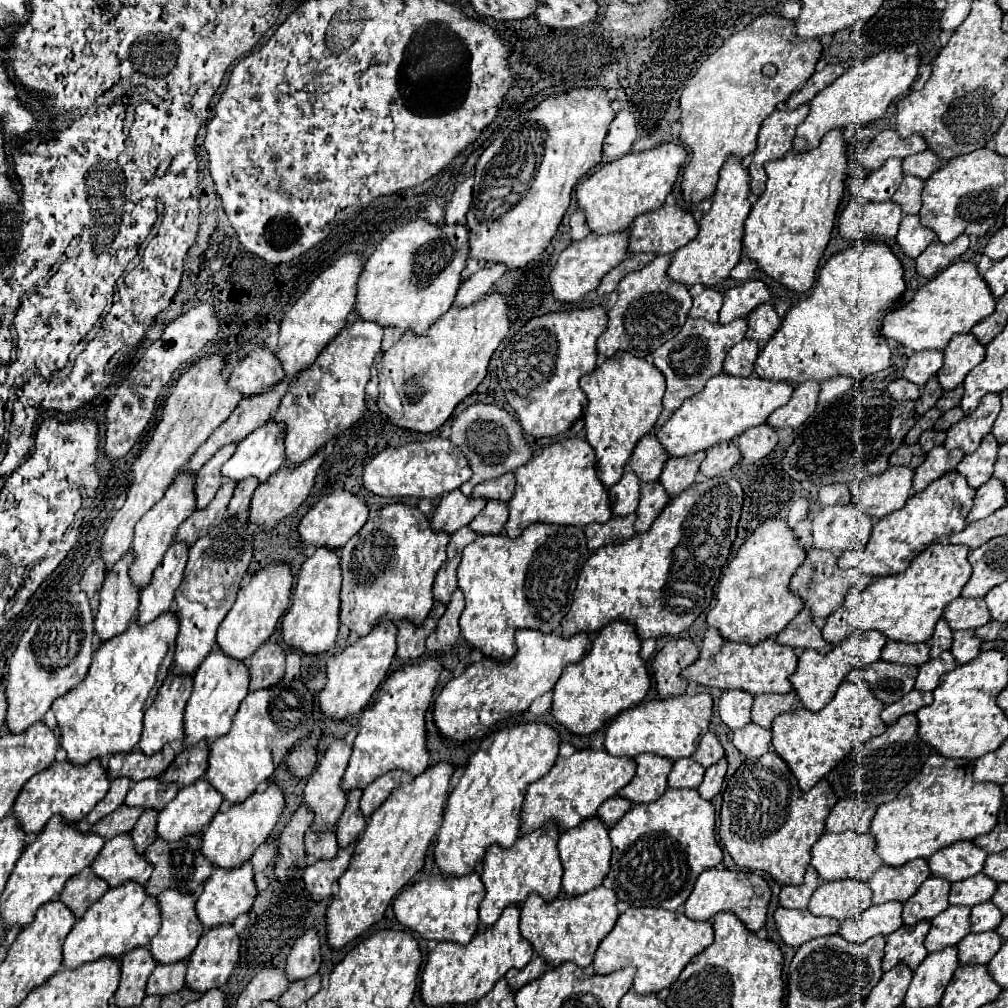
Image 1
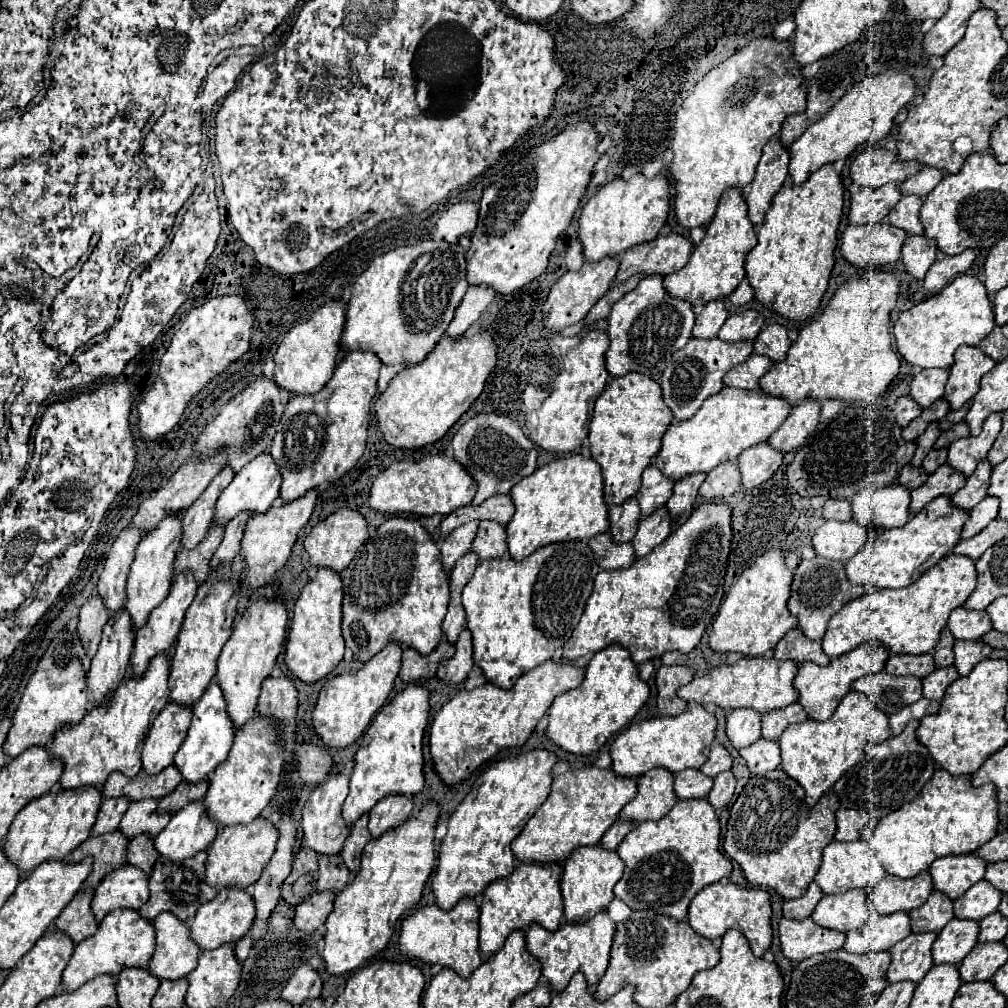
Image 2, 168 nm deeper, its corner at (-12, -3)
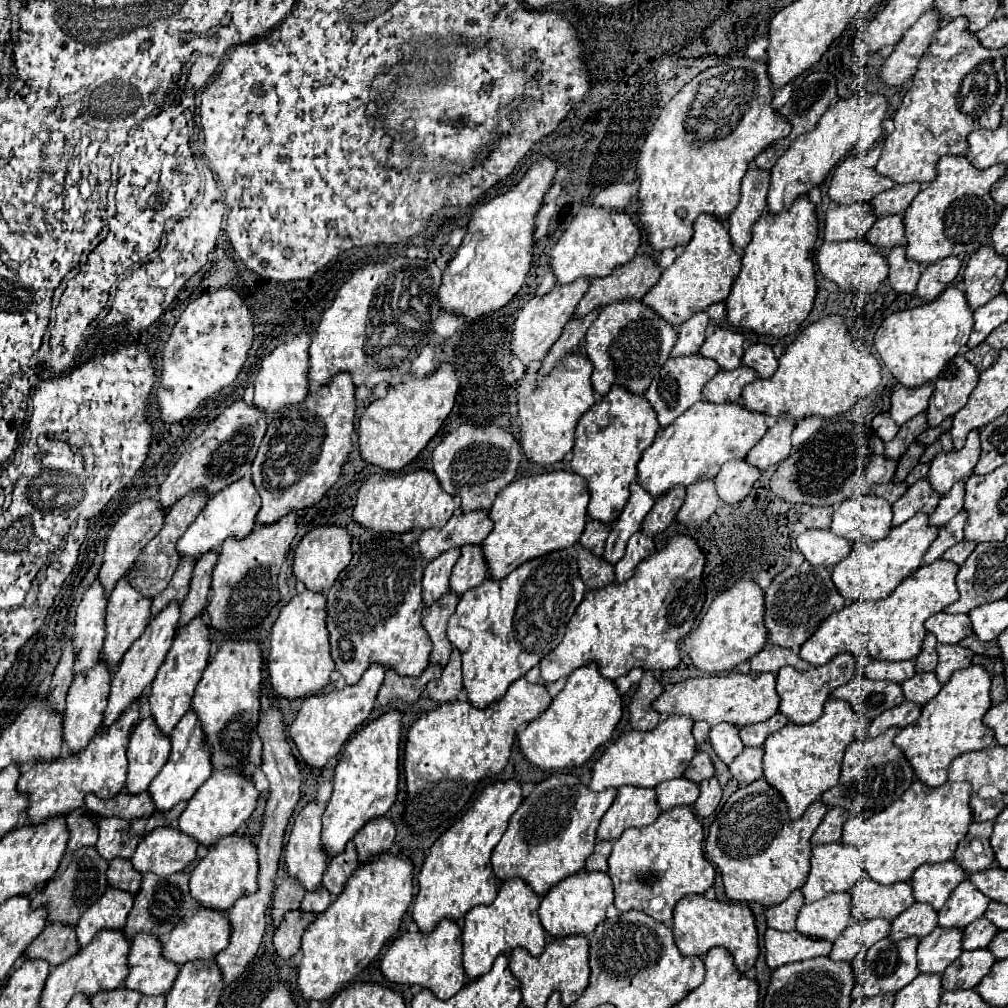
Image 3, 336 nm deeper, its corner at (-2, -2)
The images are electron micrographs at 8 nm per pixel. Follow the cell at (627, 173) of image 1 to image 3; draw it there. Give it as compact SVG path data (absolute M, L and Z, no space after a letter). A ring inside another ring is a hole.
M584 205L574 221L568 225L564 235L550 251L550 267L556 275L558 285L568 285L578 277L608 277L620 265L626 265L634 259L636 249L640 245L640 229L636 225L634 215L630 213L614 213L606 209L598 209L592 205Z

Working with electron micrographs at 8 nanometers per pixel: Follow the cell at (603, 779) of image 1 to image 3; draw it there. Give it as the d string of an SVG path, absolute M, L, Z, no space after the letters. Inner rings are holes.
M558 771L554 775L550 775L548 779L540 781L534 791L522 801L522 807L516 809L516 813L510 817L508 829L502 835L498 847L494 847L494 855L490 859L492 863L492 871L500 881L508 881L508 879L522 879L526 885L530 885L530 889L536 895L546 895L556 883L560 883L562 879L578 873L584 869L586 857L592 855L594 851L594 843L596 843L596 829L600 825L602 815L610 809L610 803L614 801L616 791L600 791L594 793L590 791L586 785L582 785L578 781L578 777Z

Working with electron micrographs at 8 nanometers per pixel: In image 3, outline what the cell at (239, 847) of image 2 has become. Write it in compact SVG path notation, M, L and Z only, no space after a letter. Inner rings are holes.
M232 835L230 839L222 839L218 847L210 847L208 855L198 861L196 869L190 875L190 895L206 909L216 909L216 911L228 911L240 897L252 895L258 891L258 855L256 855L256 845L248 837Z

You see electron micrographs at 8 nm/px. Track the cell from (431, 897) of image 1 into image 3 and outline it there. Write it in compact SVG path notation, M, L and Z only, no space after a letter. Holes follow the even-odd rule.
M440 921L438 927L422 935L416 933L404 933L400 939L396 939L386 955L380 961L380 971L390 983L398 985L418 985L422 989L430 989L438 999L450 999L464 987L464 967L462 967L462 929L454 921Z

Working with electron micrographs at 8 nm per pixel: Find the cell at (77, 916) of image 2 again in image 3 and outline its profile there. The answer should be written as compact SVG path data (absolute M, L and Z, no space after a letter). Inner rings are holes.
M46 927L32 943L26 947L26 959L46 959L50 965L60 965L68 961L78 951L76 931L68 927Z

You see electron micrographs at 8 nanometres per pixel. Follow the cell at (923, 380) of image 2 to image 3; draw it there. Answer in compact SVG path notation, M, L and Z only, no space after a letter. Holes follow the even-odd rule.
M924 383L922 387L918 387L916 391L910 391L902 385L894 387L894 393L890 397L892 407L890 407L890 417L894 419L894 423L898 427L902 427L902 423L910 421L914 415L924 413L932 395L932 383Z

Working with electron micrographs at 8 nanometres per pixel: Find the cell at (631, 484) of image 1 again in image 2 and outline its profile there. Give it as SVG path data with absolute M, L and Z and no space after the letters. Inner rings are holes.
M630 498L624 504L610 506L610 532L614 540L630 542L638 530L640 522L640 504L638 498Z

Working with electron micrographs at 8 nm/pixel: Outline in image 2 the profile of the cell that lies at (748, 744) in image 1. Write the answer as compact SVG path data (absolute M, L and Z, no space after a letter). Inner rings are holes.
M760 738L754 744L740 748L740 756L746 760L752 774L764 774L766 770L774 770L780 766L780 748L778 742Z

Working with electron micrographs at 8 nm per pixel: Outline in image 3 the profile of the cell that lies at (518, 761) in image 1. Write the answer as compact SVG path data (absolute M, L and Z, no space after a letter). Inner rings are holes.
M516 781L488 785L470 811L456 821L430 849L418 875L418 895L412 917L418 929L426 935L442 919L460 921L476 905L490 905L498 895L498 881L490 871L490 855L502 839L510 815L522 803L522 787Z

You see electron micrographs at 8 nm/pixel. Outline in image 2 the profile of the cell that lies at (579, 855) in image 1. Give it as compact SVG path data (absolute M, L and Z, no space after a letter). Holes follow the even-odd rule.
M602 844L580 846L570 854L570 860L564 862L564 874L560 880L562 900L564 900L564 918L568 922L586 922L596 912L608 908L614 898L614 884L620 880L624 862L612 850L604 850Z

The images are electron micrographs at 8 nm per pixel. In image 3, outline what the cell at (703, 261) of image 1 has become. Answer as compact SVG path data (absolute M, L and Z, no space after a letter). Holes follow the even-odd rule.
M700 215L694 223L694 237L686 245L684 253L676 257L676 261L660 275L660 281L646 293L646 299L642 299L642 303L658 313L666 323L678 327L712 303L726 301L738 273L740 255L734 251L724 223L710 219L710 215Z

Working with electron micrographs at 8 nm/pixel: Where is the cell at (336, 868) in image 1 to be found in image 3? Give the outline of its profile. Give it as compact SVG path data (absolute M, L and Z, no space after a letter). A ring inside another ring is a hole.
M292 911L290 915L286 915L286 919L282 921L282 927L274 933L274 949L278 953L278 957L282 959L290 959L300 951L300 937L306 931L306 927L310 923L314 923L316 915L302 915L302 911Z

